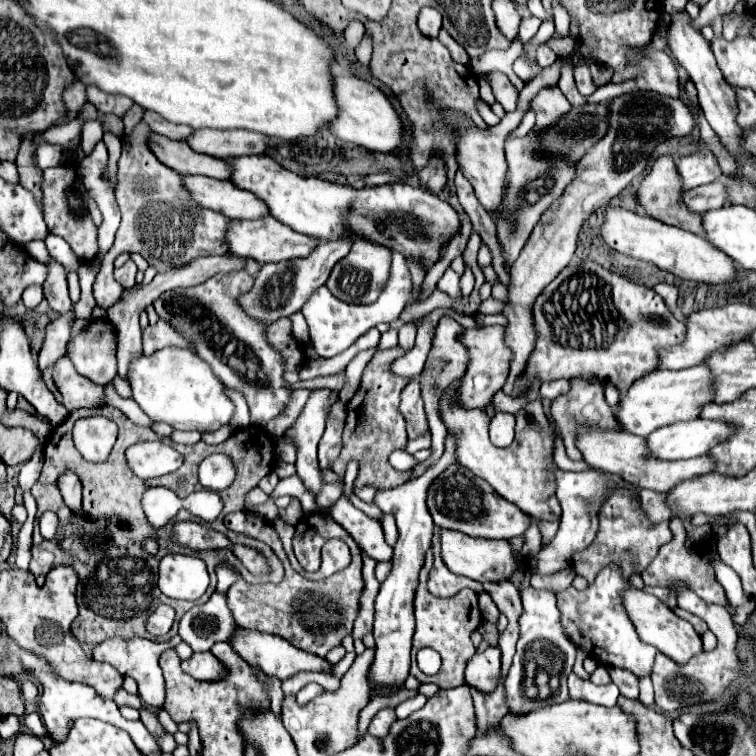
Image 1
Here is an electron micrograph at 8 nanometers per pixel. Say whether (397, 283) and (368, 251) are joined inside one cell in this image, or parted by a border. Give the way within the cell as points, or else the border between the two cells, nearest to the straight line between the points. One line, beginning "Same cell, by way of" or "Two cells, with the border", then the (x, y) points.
Two cells, with the border (325, 285), (342, 302), (357, 305), (373, 304), (379, 298), (390, 275), (391, 249)

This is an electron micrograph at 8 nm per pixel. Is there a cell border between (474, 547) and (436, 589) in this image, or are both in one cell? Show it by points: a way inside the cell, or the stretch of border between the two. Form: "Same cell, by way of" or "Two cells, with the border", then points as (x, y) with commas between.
Two cells, with the border (441, 529), (439, 535), (441, 557), (448, 570), (454, 574), (467, 576), (472, 580), (483, 583)

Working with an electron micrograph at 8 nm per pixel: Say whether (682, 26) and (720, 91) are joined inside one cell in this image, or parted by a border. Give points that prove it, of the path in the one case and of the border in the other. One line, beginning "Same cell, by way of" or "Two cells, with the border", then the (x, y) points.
Same cell, by way of (680, 38), (708, 78)

